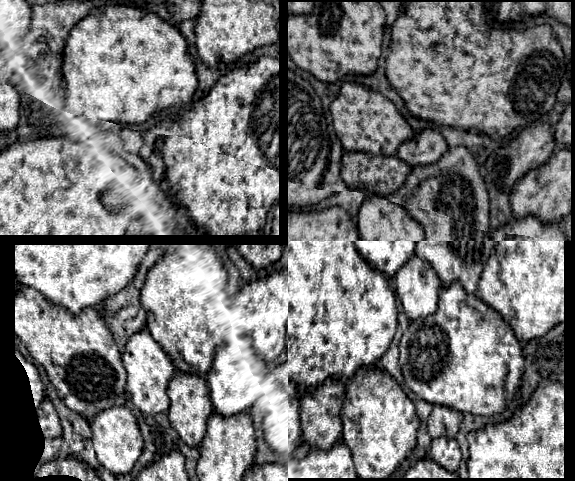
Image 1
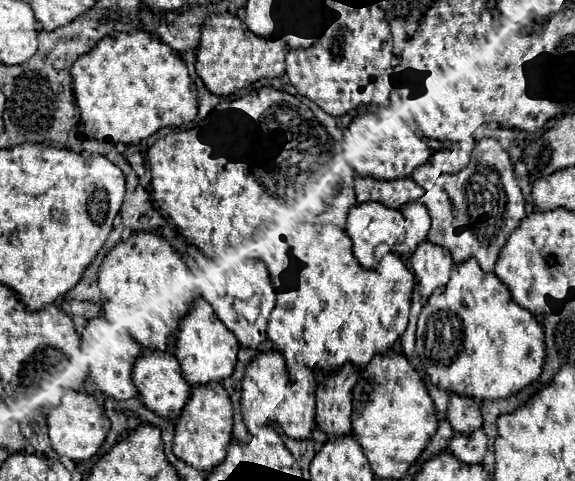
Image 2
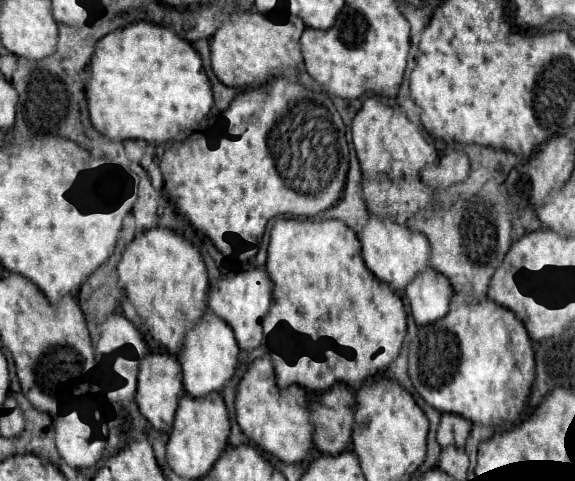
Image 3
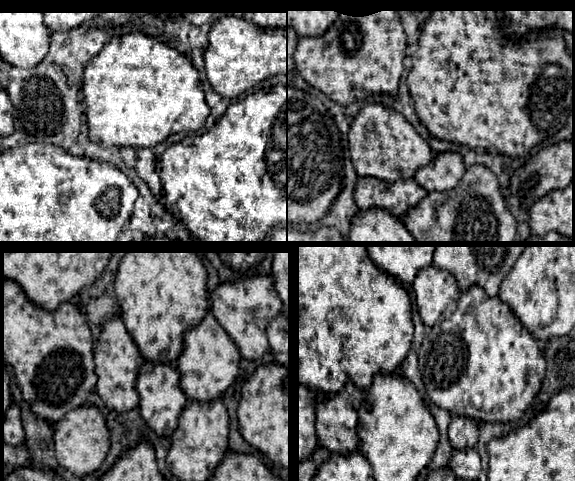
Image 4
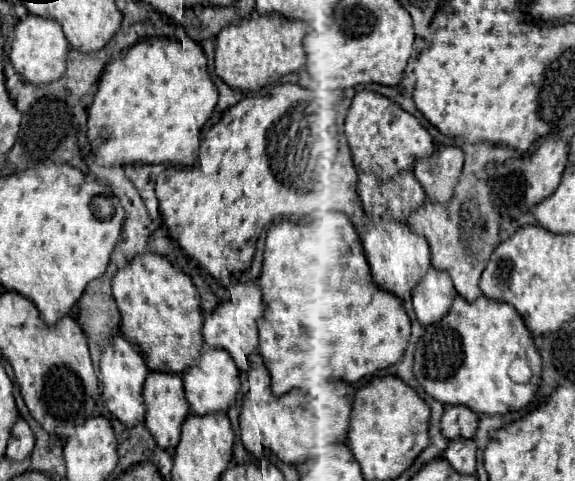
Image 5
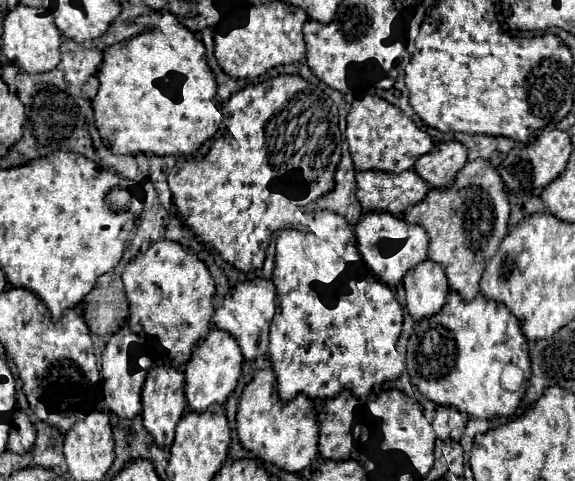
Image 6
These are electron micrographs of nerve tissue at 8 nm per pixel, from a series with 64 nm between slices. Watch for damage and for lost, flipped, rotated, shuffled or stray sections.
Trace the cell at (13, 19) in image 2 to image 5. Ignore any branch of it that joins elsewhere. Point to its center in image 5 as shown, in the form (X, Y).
(40, 53)

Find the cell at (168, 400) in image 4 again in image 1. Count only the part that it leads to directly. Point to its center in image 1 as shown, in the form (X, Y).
(190, 397)

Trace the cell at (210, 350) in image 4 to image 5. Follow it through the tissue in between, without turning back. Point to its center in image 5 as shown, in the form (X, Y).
(212, 386)

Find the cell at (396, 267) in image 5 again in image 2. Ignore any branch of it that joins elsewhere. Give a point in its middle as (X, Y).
(372, 223)

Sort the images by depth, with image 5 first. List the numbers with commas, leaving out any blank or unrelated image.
5, 6, 3, 1, 4, 2

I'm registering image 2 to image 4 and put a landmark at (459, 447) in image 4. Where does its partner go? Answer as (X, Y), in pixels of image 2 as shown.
(462, 432)

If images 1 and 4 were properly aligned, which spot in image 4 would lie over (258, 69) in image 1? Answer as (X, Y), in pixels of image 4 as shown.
(274, 100)

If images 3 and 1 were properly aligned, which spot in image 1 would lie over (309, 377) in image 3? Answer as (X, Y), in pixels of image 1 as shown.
(303, 376)

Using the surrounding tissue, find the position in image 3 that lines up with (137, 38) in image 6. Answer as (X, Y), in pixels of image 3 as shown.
(129, 29)

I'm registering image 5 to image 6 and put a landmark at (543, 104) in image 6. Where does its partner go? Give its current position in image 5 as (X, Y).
(552, 105)

